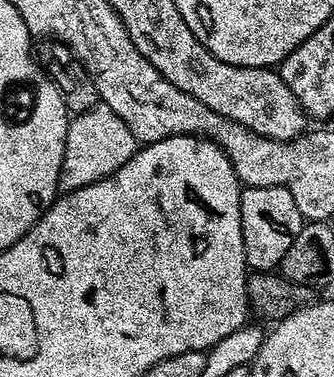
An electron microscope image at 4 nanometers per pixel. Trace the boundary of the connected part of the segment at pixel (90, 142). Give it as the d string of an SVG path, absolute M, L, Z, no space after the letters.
M100 102L88 112L72 115L67 125L59 187L63 192L71 192L75 188L89 186L125 166L125 162L129 162L136 151L135 135L117 114L113 114L113 110L109 110L107 104Z

